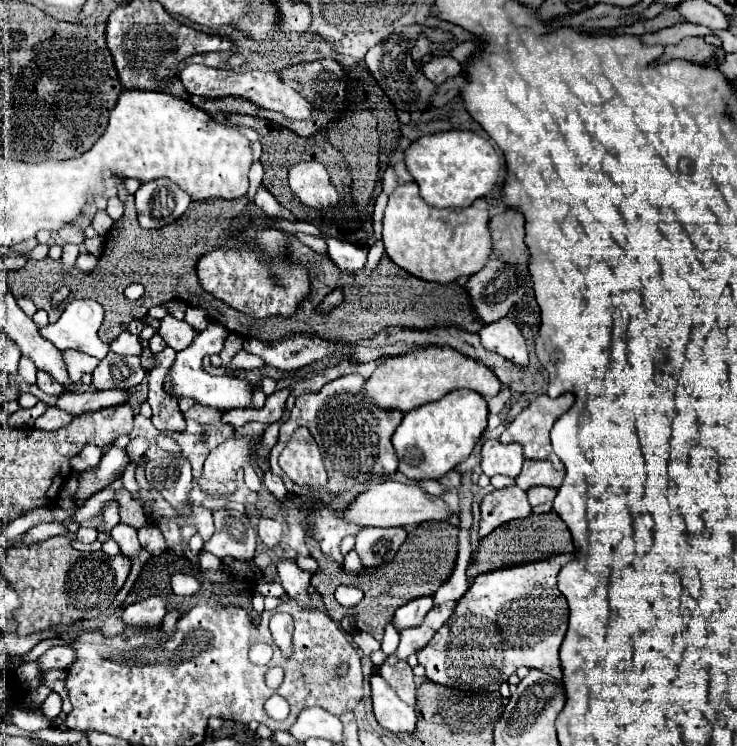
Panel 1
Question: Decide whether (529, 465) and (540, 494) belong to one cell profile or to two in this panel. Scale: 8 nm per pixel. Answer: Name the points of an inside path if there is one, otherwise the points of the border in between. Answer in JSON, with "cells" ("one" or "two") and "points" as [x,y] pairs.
{"cells":"two","points":[[526,491],[530,490],[530,488],[535,488],[536,486],[547,486],[550,488],[558,489]]}

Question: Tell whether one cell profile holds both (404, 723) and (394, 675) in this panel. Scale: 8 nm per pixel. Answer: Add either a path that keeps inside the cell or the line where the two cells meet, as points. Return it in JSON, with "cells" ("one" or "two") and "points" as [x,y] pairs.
{"cells":"two","points":[[376,672],[380,673],[380,676],[386,680],[394,689],[394,692],[406,704],[415,706]]}

